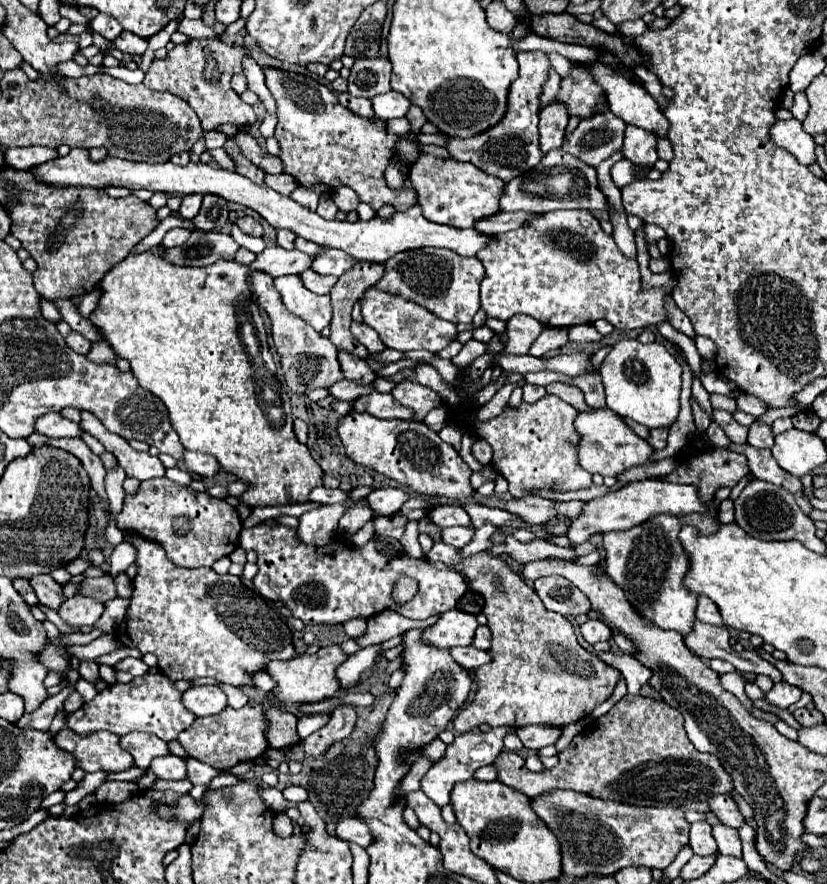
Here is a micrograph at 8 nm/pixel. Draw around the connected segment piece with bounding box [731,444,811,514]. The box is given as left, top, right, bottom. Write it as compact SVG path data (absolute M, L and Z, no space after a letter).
M743 444L743 446L731 446L731 450L743 454L749 460L749 470L753 472L755 478L771 482L775 486L783 486L787 488L791 494L795 494L797 504L805 510L805 514L809 514L811 504L801 496L801 482L799 478L793 478L793 474L785 474L785 470L781 470L781 466L777 466L775 458L771 456L771 450L757 450L755 446Z

